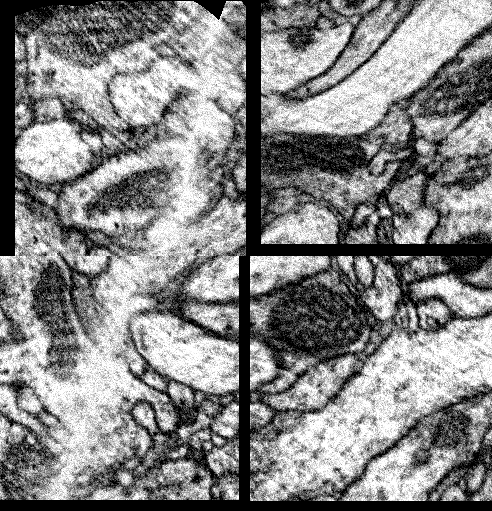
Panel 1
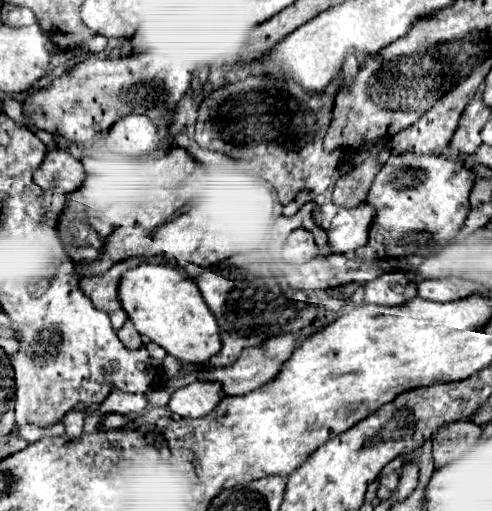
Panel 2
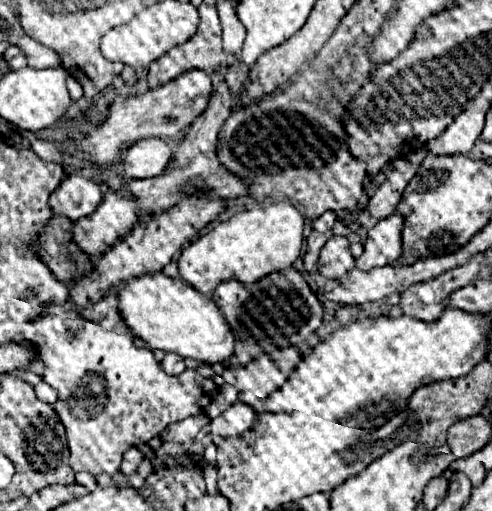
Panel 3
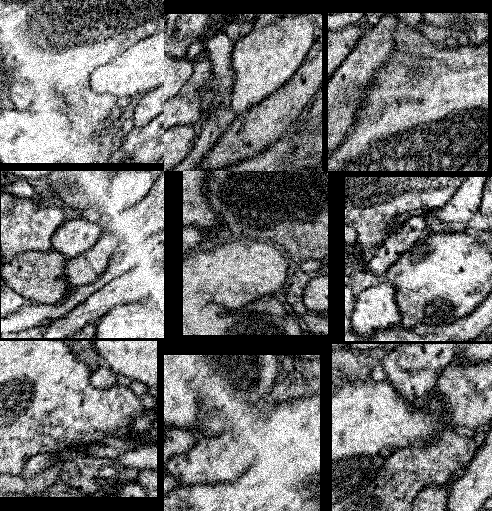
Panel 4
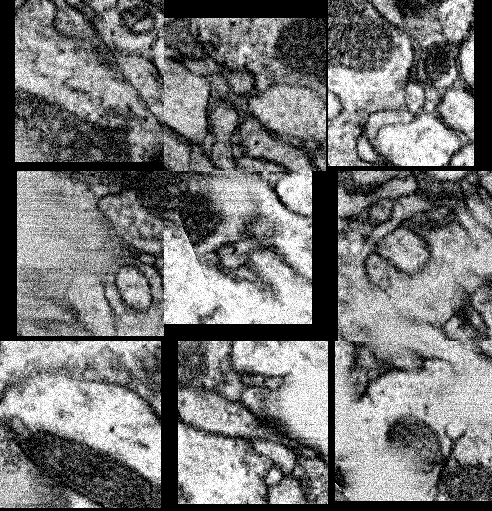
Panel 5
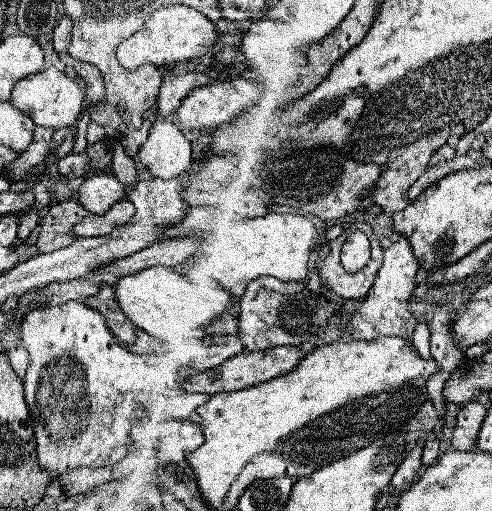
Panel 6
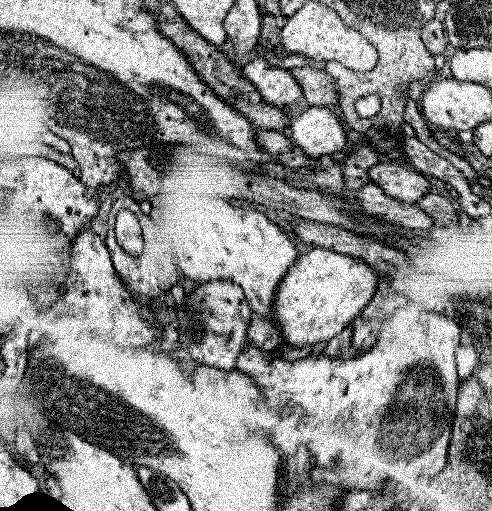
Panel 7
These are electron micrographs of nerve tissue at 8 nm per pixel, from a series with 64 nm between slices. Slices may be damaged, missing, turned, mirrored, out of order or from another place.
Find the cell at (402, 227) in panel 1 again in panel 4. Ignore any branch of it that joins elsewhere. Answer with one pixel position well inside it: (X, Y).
(378, 311)

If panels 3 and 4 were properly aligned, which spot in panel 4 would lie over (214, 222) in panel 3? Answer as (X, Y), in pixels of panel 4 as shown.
(203, 246)

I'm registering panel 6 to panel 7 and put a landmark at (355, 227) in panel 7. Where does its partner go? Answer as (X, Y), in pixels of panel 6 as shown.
(129, 243)

